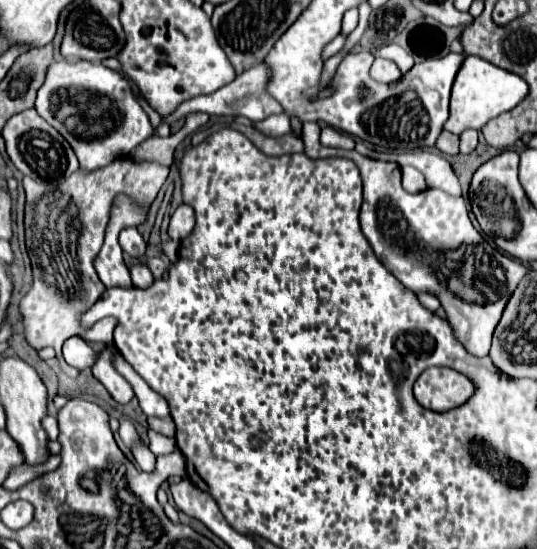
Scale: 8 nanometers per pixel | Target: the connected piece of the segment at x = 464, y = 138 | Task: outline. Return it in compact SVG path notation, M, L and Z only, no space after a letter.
M466 129L462 135L460 135L460 153L466 155L466 153L472 153L478 145L478 133L472 131L472 129Z

